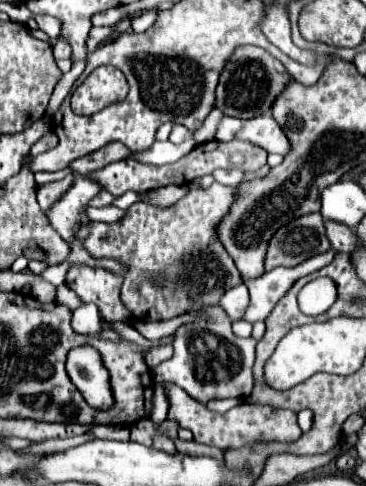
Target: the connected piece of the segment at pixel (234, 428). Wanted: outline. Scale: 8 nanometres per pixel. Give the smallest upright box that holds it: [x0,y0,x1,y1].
[162,382,302,450]

